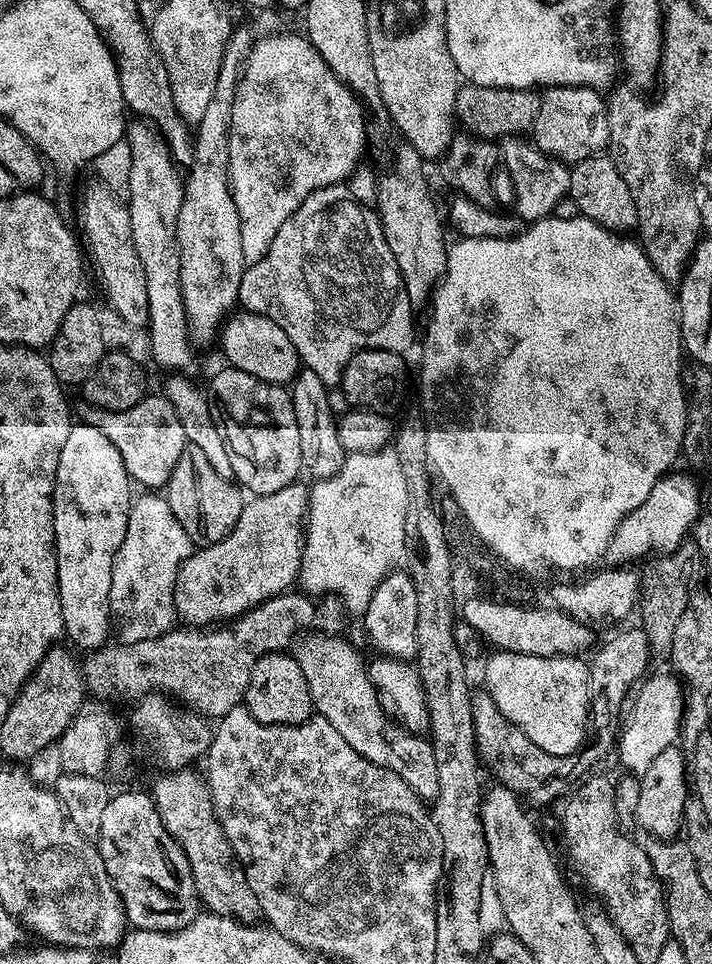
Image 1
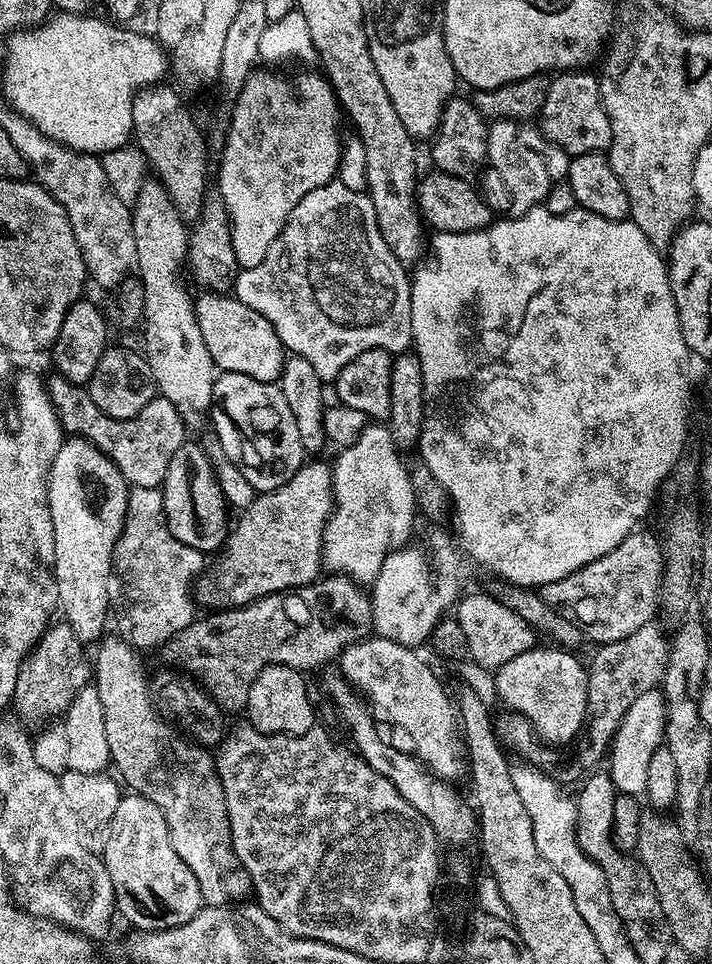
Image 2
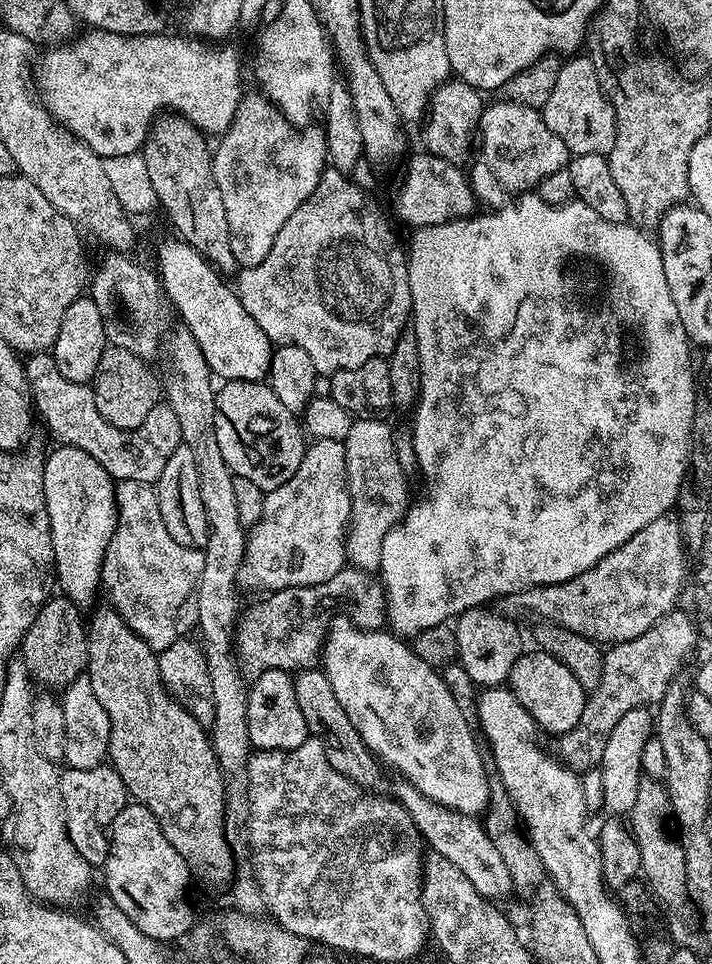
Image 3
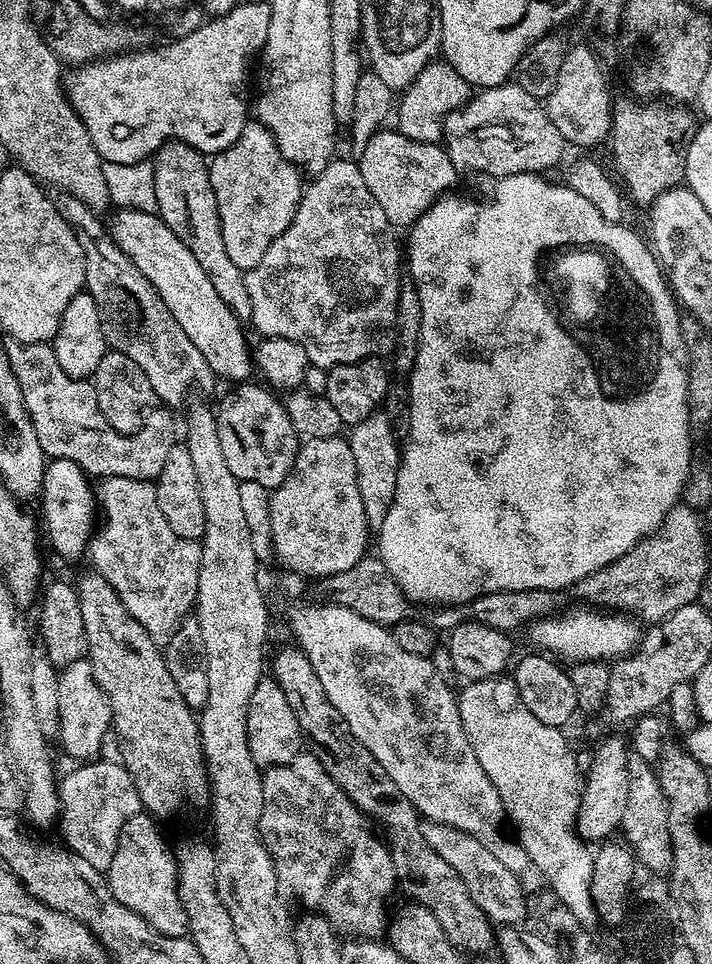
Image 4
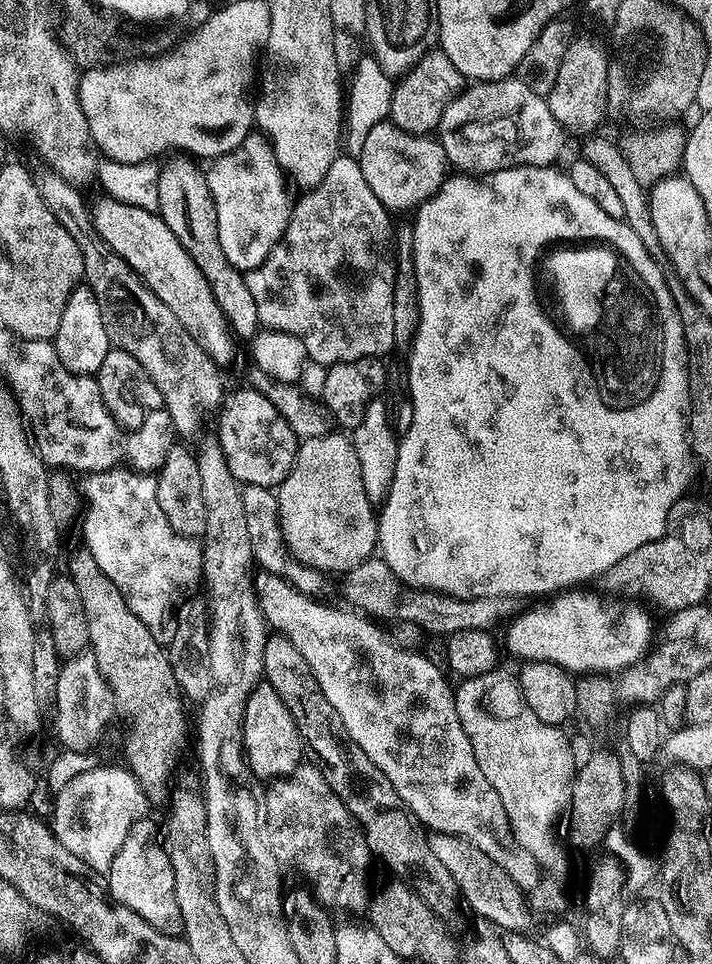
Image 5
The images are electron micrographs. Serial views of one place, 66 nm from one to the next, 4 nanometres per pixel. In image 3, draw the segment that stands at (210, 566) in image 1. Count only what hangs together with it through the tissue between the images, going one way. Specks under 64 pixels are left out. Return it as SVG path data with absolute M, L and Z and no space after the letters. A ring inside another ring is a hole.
M317 440L309 443L298 470L282 486L267 493L260 521L250 528L245 556L239 571L239 583L245 588L264 588L265 593L283 588L309 588L334 578L348 560L348 526L352 522L352 499L348 489L344 442Z

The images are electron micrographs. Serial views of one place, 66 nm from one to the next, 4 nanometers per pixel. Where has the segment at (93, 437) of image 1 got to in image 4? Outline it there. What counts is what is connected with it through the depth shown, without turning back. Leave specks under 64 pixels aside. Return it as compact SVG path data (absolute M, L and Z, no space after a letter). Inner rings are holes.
M49 459L47 461L45 470L44 470L44 486L42 489L42 501L44 500L44 520L42 516L42 522L48 526L48 532L46 528L46 536L52 539L52 548L54 551L57 552L58 555L61 556L64 560L76 560L79 558L80 555L87 553L90 548L90 541L94 535L94 525L97 523L98 520L98 501L96 499L96 494L94 491L94 484L93 481L90 479L89 474L87 474L83 469L79 467L76 463L70 460L60 460L60 459Z

